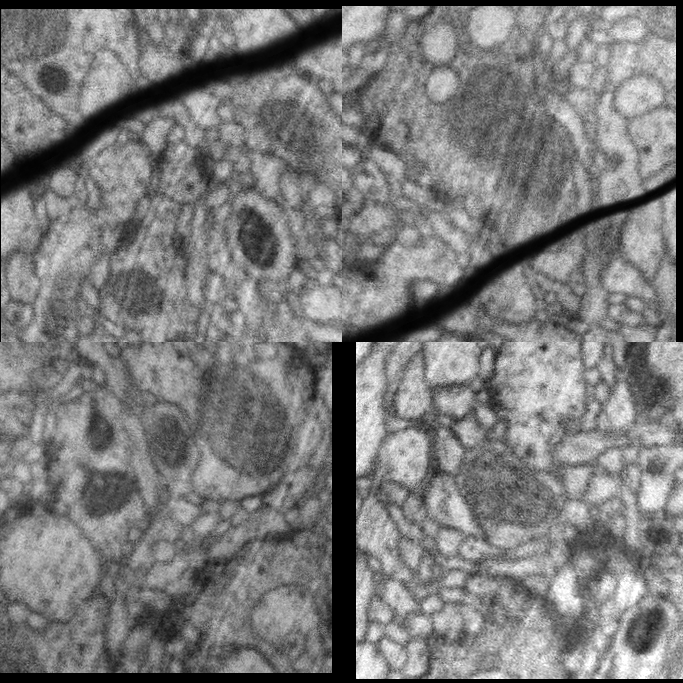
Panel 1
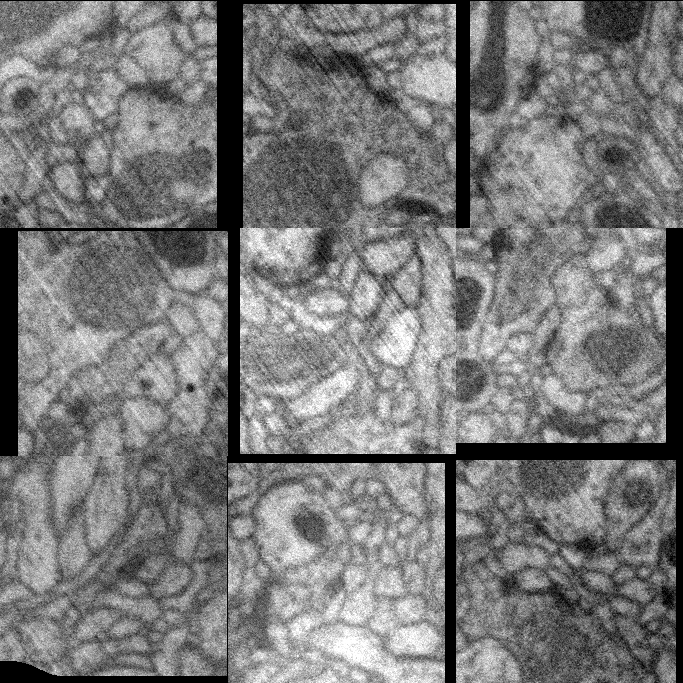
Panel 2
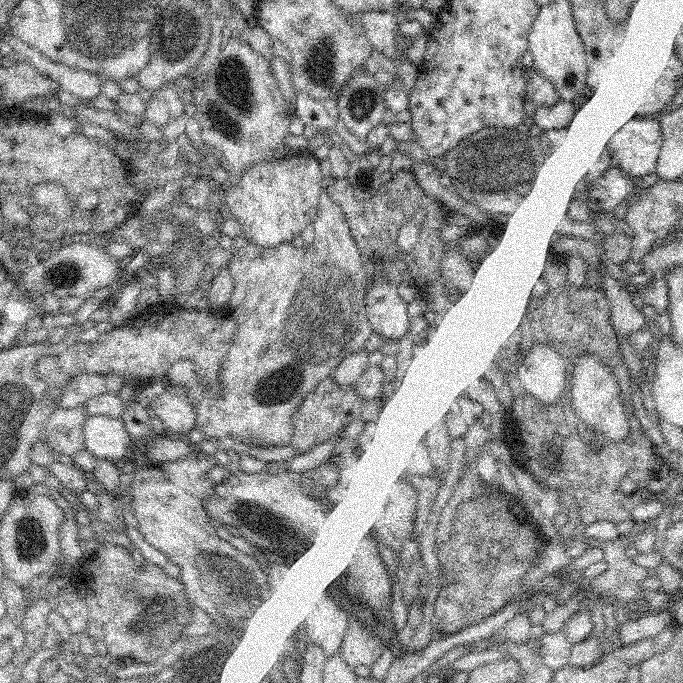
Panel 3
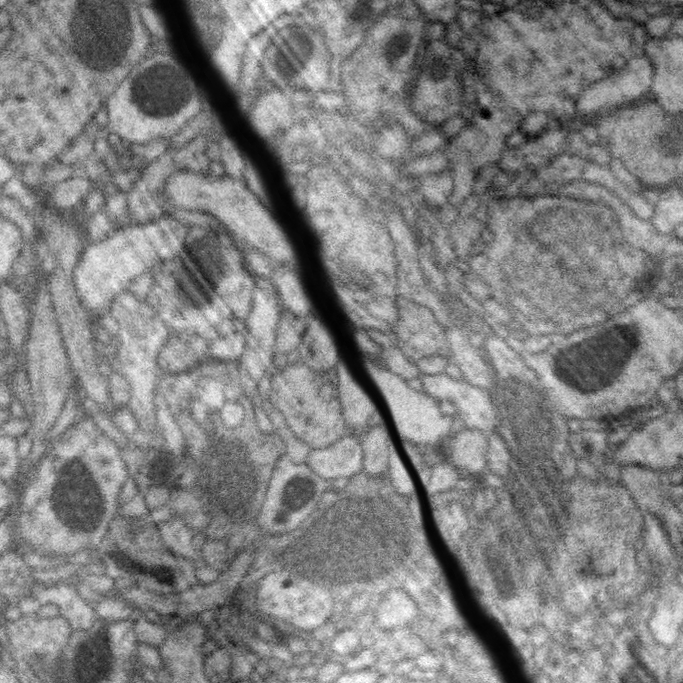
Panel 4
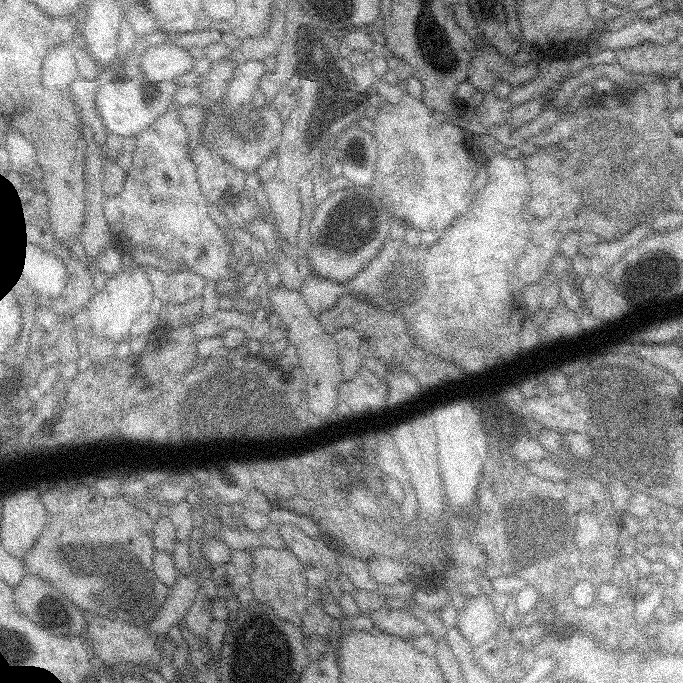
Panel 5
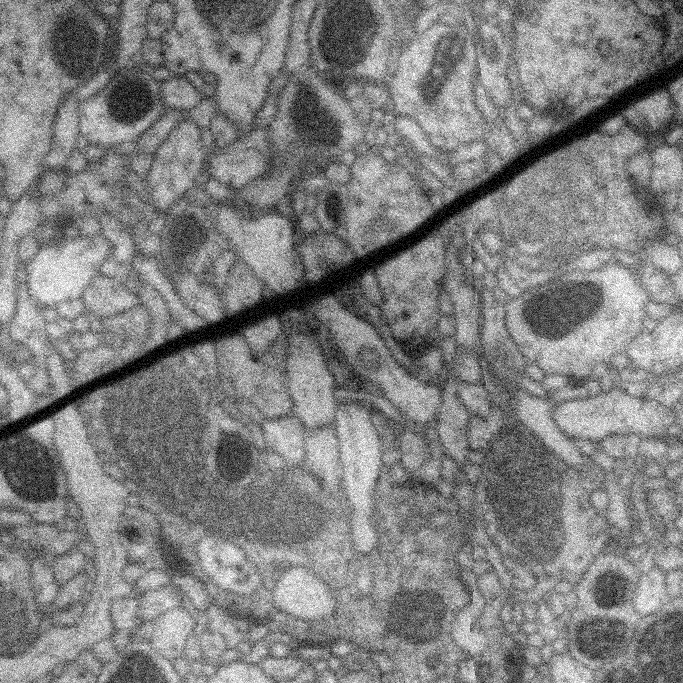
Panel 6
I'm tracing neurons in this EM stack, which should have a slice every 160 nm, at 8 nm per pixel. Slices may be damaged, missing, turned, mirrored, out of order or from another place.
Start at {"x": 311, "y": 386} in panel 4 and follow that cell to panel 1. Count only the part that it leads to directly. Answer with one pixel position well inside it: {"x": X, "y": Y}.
{"x": 662, "y": 136}

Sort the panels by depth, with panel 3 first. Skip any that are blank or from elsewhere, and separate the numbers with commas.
3, 1, 2, 5, 6, 4

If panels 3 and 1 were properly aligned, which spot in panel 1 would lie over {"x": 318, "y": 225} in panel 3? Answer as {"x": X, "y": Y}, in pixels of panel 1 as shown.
{"x": 4, "y": 590}

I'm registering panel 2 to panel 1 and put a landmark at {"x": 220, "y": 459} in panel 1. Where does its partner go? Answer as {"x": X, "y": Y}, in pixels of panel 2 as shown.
{"x": 579, "y": 502}

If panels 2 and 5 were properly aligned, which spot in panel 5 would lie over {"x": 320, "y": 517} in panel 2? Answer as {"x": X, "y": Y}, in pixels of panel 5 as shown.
{"x": 640, "y": 262}

